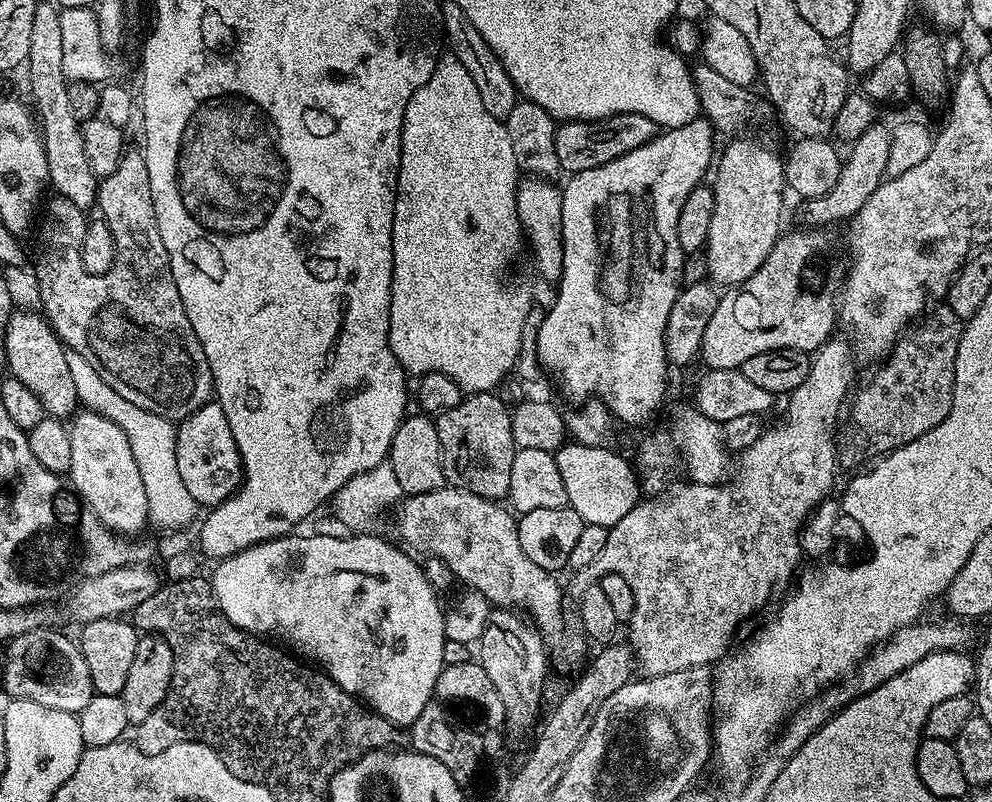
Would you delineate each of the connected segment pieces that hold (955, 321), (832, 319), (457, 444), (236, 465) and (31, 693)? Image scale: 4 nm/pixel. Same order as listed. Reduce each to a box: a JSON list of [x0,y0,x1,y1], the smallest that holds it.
[[838,302,965,468],[699,226,846,369],[435,391,518,501],[176,402,244,506],[4,627,94,714]]

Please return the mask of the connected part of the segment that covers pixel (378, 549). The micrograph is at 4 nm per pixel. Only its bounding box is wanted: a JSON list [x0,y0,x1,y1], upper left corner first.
[210,534,446,726]

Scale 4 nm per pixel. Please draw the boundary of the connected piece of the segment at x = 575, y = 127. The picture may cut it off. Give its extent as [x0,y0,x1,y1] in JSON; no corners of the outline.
[554,112,658,174]

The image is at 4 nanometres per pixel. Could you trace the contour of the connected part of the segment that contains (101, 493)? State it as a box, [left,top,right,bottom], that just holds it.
[67,410,149,538]

